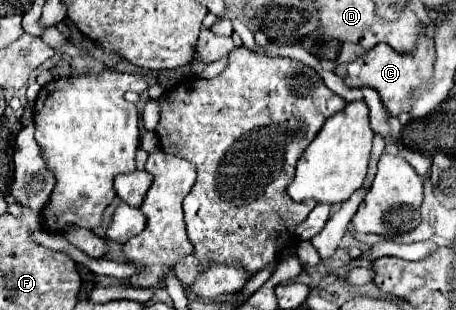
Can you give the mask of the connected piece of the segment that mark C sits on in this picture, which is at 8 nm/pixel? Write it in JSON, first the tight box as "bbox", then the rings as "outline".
{"bbox":[335,24,435,116],"outline":[[[421,24],[421,40],[417,40],[417,48],[413,52],[393,52],[389,44],[377,44],[377,48],[367,50],[363,56],[355,58],[349,64],[337,64],[335,74],[339,74],[347,86],[361,88],[371,86],[379,92],[383,104],[387,106],[391,116],[411,110],[411,94],[417,88],[427,88],[433,78],[435,68],[435,42],[425,24]]]}

